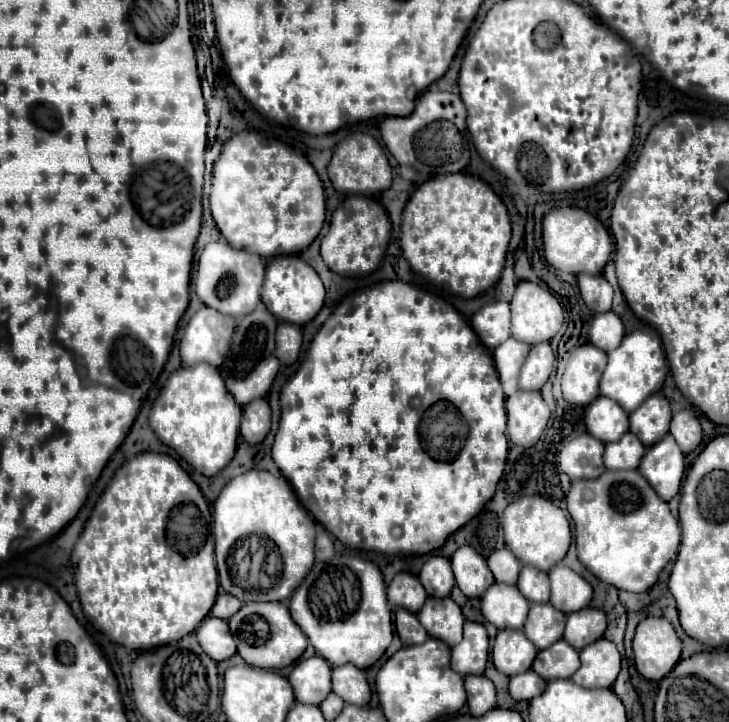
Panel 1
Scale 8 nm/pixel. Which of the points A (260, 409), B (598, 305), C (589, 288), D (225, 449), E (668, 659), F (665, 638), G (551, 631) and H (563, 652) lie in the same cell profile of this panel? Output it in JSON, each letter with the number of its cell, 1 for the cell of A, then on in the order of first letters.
{"A":1,"B":2,"C":2,"D":3,"E":4,"F":4,"G":5,"H":6}

